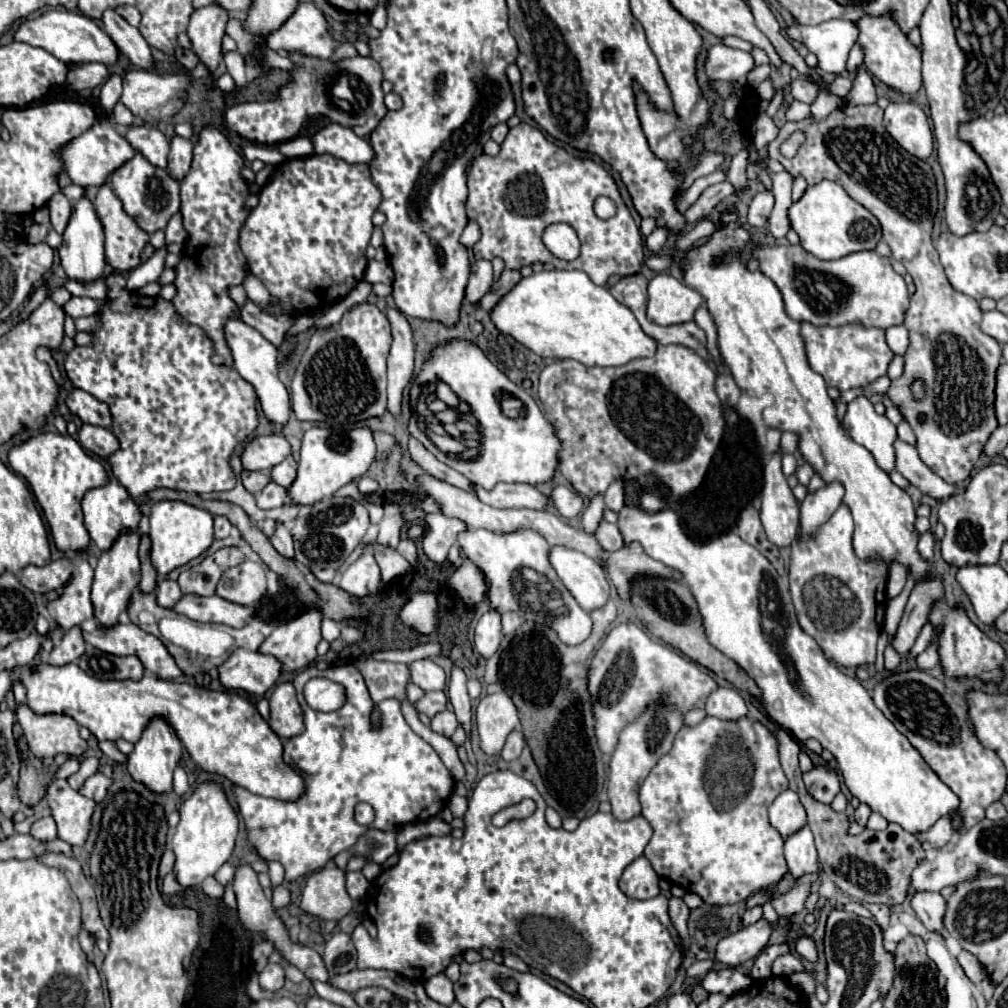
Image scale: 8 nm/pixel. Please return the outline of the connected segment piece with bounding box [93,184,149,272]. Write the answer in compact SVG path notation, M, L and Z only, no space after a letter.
M103 184L99 188L93 204L95 204L95 212L99 214L99 220L105 228L105 256L107 256L107 262L111 264L111 268L115 272L131 272L131 270L139 268L141 266L141 254L143 254L145 244L149 240L147 232L143 232L135 224L135 220L123 212L123 206L121 206L119 198L113 194L109 184Z

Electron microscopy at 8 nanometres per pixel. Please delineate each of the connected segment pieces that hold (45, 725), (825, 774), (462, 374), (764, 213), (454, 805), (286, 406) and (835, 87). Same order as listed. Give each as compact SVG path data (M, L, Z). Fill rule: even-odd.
M21 702L15 716L25 732L29 750L45 760L57 754L81 756L87 750L87 742L79 736L79 724L67 714L35 714Z
M835 760L829 762L829 768L813 768L803 774L807 792L823 804L831 804L835 794L839 792L839 776L835 770Z
M453 340L447 346L435 348L433 356L423 366L421 374L415 378L409 389L412 408L415 408L419 399L420 386L429 384L429 382L433 382L433 384L445 382L463 402L467 402L471 408L471 414L479 420L479 430L483 434L477 460L467 460L467 462L455 460L455 458L447 456L445 452L441 452L429 440L429 436L419 428L417 417L413 416L409 422L411 436L415 436L431 454L435 454L437 460L441 460L443 464L461 472L463 476L467 476L477 486L483 486L485 490L491 490L491 486L495 486L499 482L525 482L525 484L535 486L535 484L553 480L557 466L559 466L559 450L561 450L561 442L559 442L559 436L555 434L555 428L551 426L551 422L547 422L547 418L539 410L537 402L523 388L513 384L495 364L491 364L475 344ZM503 392L507 392L523 402L523 408L517 418L511 418L501 410L501 394Z
M765 190L759 192L753 202L749 204L749 214L747 214L747 222L751 226L765 226L769 220L769 214L773 210L773 192Z
M453 794L453 796L449 798L449 804L447 804L447 806L451 808L451 812L453 812L457 818L461 818L463 812L465 812L465 808L467 808L467 798Z
M229 320L225 324L225 338L227 338L227 344L233 352L235 370L241 374L243 380L247 380L255 388L263 416L273 424L285 426L289 420L289 414L291 414L291 402L289 402L289 392L285 390L285 386L281 384L281 380L277 376L279 350L271 342L267 342L255 328L247 326L241 320Z
M837 76L837 78L831 82L831 94L839 96L839 98L845 98L849 90L851 90L851 80L849 80L847 76Z

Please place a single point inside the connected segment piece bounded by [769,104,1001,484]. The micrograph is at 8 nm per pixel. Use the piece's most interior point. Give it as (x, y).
(947, 349)

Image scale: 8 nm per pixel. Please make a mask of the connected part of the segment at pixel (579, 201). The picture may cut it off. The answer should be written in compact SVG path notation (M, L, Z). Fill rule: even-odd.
M521 122L519 126L511 128L497 156L481 154L479 158L475 158L471 170L467 172L467 188L469 188L469 196L465 202L467 218L477 222L481 228L481 238L473 246L475 260L493 260L499 256L505 262L505 268L509 270L521 270L523 266L531 266L537 262L541 264L551 262L555 264L555 268L561 270L583 270L591 278L591 282L599 286L605 286L607 280L615 274L623 278L623 276L639 274L643 268L643 242L641 242L639 228L633 222L623 198L619 196L611 174L603 170L599 164L595 164L593 160L577 160L571 154L567 154L563 148L557 148L543 136L539 128L531 124ZM597 196L611 198L617 204L617 214L607 220L597 218L593 212L593 202ZM555 222L565 222L577 232L581 240L581 254L577 260L571 262L559 260L543 244L541 236L545 228Z

